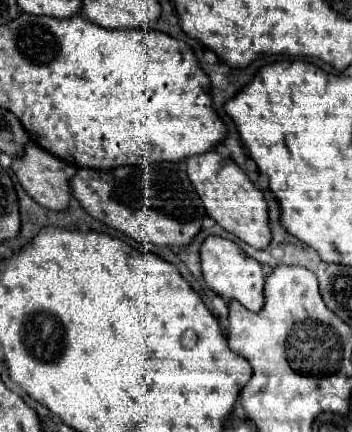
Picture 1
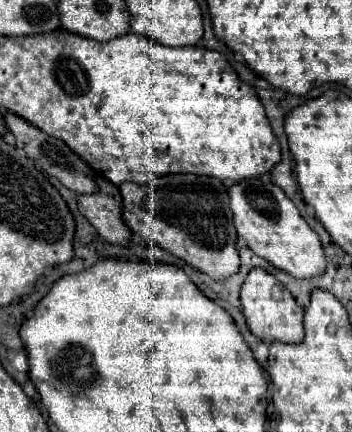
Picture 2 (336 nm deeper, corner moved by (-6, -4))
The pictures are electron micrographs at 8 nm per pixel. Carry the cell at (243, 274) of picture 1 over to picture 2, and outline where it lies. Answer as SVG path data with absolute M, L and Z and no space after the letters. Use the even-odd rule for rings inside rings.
M253 269L241 287L243 313L247 317L249 331L265 343L301 343L303 341L303 309L297 305L293 295L267 271Z

